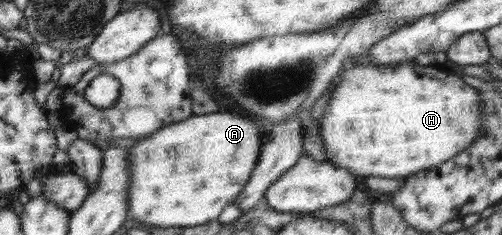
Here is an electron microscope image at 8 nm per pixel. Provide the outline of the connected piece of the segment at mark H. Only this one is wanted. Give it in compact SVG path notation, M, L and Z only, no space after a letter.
M349 58L333 89L331 101L319 121L319 137L327 152L327 162L350 171L352 175L403 179L419 171L439 167L471 147L479 135L479 117L483 111L481 90L464 84L463 78L447 72L443 66L421 66L413 61L396 65L357 65Z

